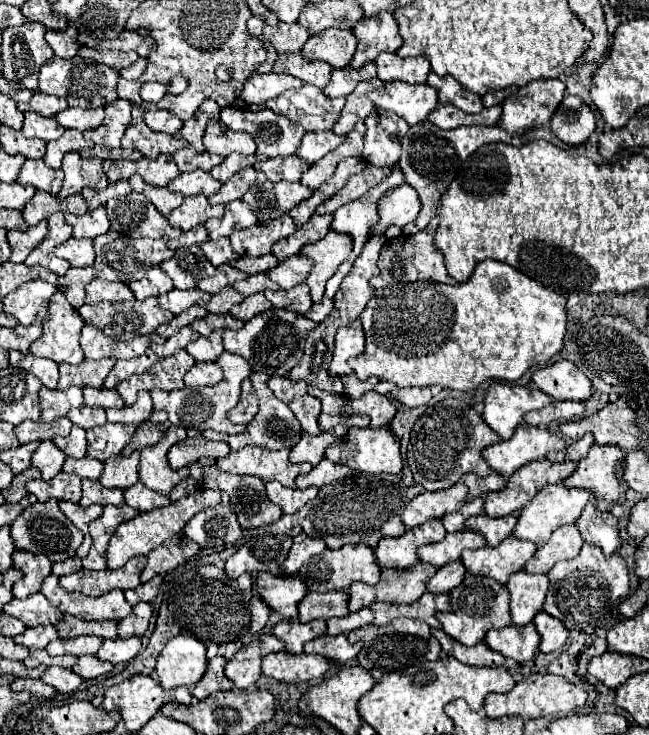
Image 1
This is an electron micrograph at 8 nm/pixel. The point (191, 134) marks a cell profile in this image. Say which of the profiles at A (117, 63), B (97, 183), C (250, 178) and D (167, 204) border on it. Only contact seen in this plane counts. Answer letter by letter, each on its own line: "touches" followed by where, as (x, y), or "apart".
A: apart
B: apart
C: apart
D: apart

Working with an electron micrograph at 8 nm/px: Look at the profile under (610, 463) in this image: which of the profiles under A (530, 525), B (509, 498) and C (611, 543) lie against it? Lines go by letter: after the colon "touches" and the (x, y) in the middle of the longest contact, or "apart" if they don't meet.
A: touches (577, 487)
B: touches (571, 474)
C: touches (597, 506)

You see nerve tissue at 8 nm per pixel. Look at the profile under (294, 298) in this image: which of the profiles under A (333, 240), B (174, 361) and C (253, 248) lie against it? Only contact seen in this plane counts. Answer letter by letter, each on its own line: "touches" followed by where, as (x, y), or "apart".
A: touches (309, 292)
B: apart
C: apart

